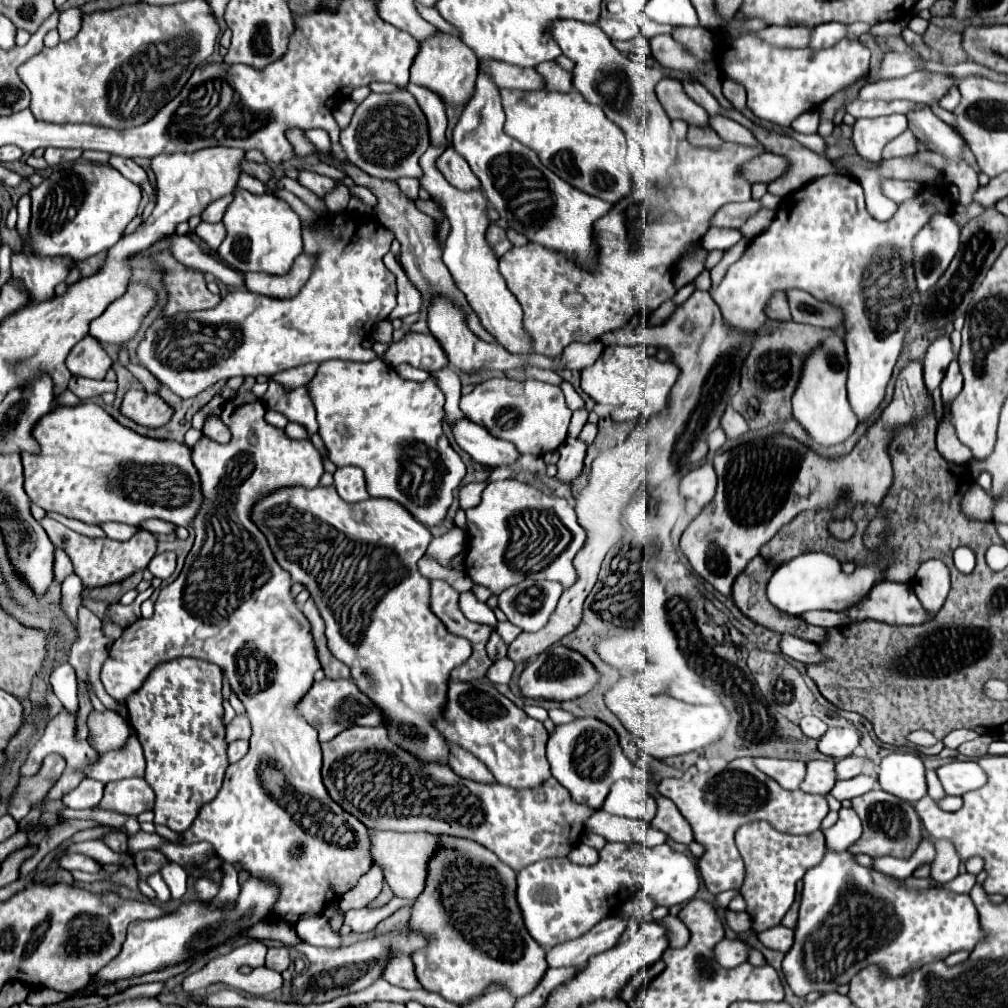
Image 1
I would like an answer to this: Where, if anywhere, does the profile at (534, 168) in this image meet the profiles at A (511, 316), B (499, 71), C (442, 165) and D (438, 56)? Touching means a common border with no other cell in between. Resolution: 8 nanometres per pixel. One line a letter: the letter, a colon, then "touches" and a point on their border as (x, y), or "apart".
A: touches (485, 195)
B: touches (490, 79)
C: touches (467, 163)
D: touches (474, 89)

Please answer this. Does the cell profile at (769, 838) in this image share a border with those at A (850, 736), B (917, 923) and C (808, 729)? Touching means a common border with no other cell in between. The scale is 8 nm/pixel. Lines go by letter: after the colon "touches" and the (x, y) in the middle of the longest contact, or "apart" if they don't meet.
A: apart
B: touches (816, 864)
C: apart

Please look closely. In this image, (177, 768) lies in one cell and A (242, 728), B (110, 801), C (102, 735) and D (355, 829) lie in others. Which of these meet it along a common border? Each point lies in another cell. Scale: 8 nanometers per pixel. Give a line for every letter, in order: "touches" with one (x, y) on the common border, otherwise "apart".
A: touches (224, 736)
B: touches (152, 791)
C: touches (129, 726)
D: touches (172, 660)

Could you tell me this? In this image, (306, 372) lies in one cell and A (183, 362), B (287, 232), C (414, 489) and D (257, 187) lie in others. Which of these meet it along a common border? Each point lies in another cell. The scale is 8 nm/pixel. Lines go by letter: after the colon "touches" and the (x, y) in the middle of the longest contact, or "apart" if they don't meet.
A: touches (294, 367)
B: apart
C: touches (314, 376)
D: apart

